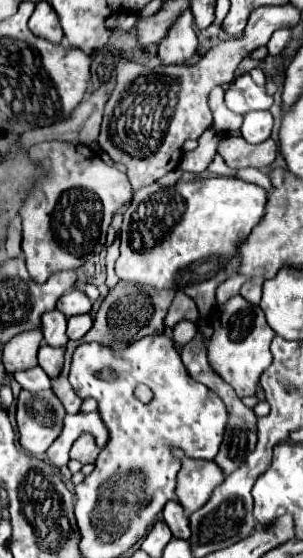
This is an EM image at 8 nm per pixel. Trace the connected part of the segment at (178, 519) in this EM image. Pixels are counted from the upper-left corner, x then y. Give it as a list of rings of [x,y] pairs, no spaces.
[[[178,501],[166,503],[162,515],[164,515],[164,521],[170,527],[170,531],[172,531],[174,537],[178,537],[178,539],[188,539],[190,537],[188,517],[184,515],[184,509],[182,509],[182,505]]]

